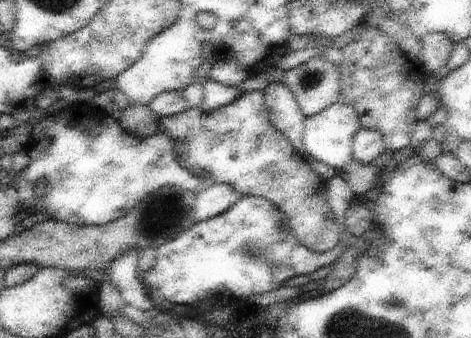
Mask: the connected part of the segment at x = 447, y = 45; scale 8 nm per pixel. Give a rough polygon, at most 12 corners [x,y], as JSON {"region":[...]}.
{"region":[[447,32],[423,38],[428,73],[447,66],[455,42]]}

